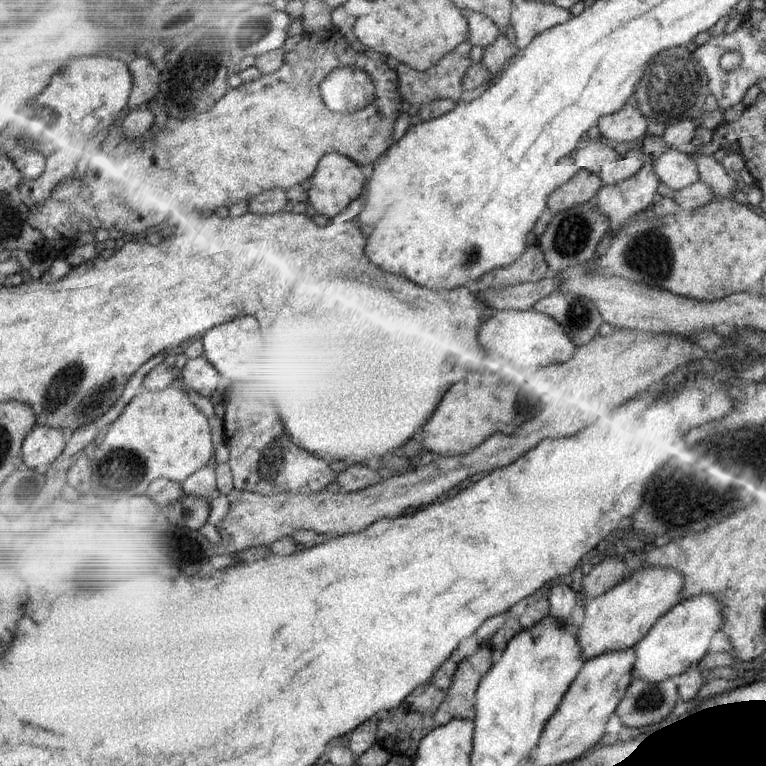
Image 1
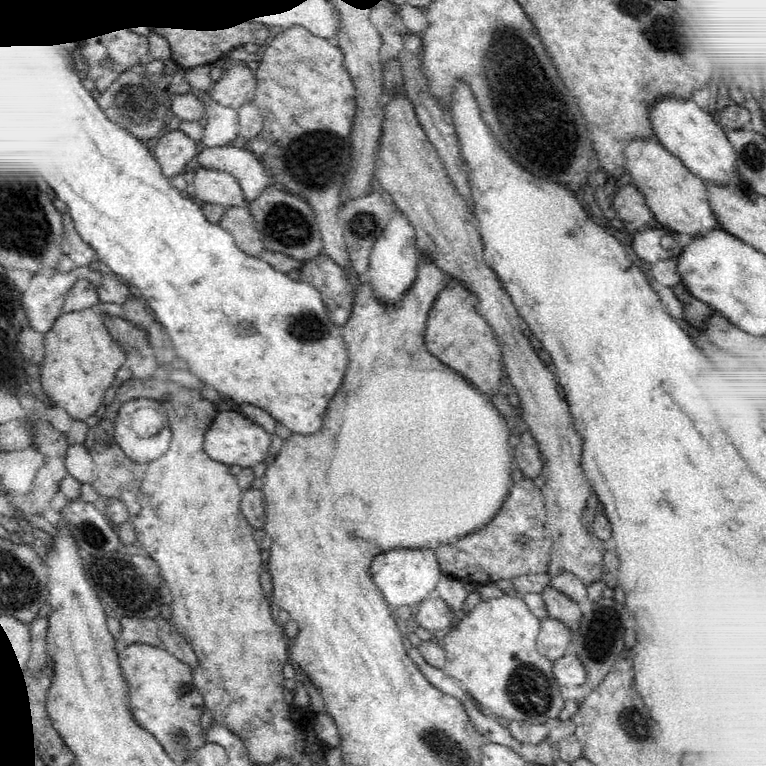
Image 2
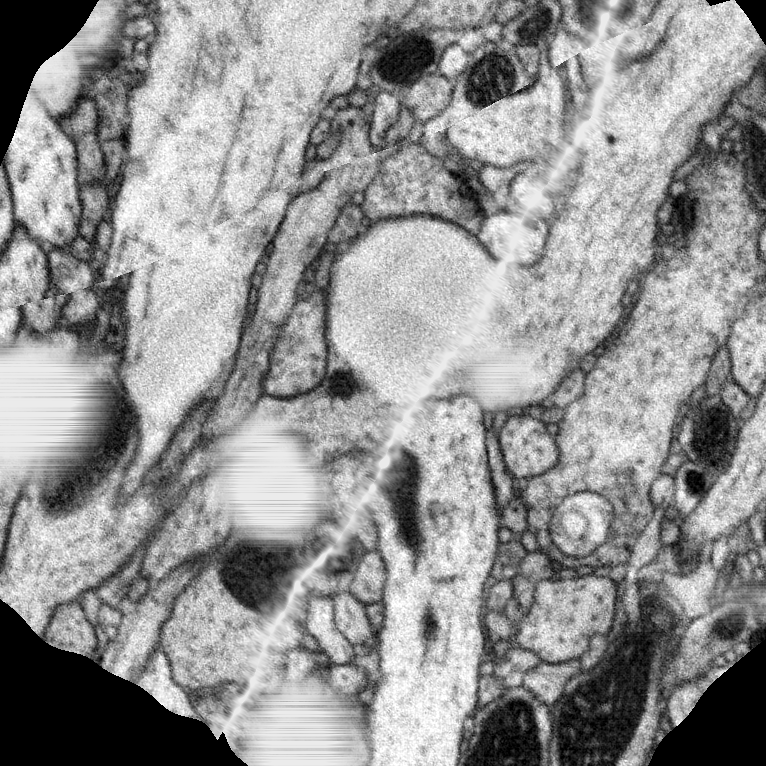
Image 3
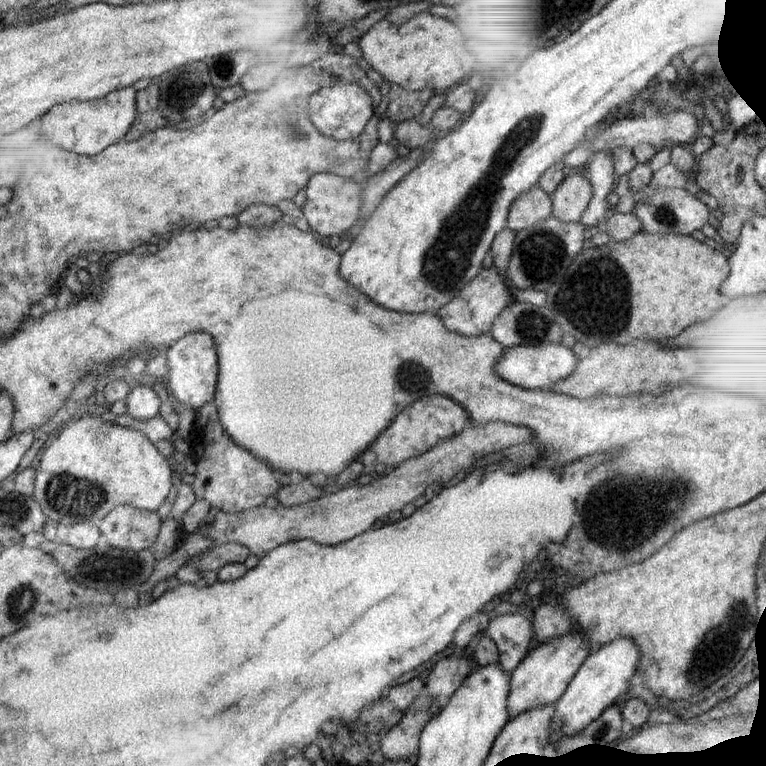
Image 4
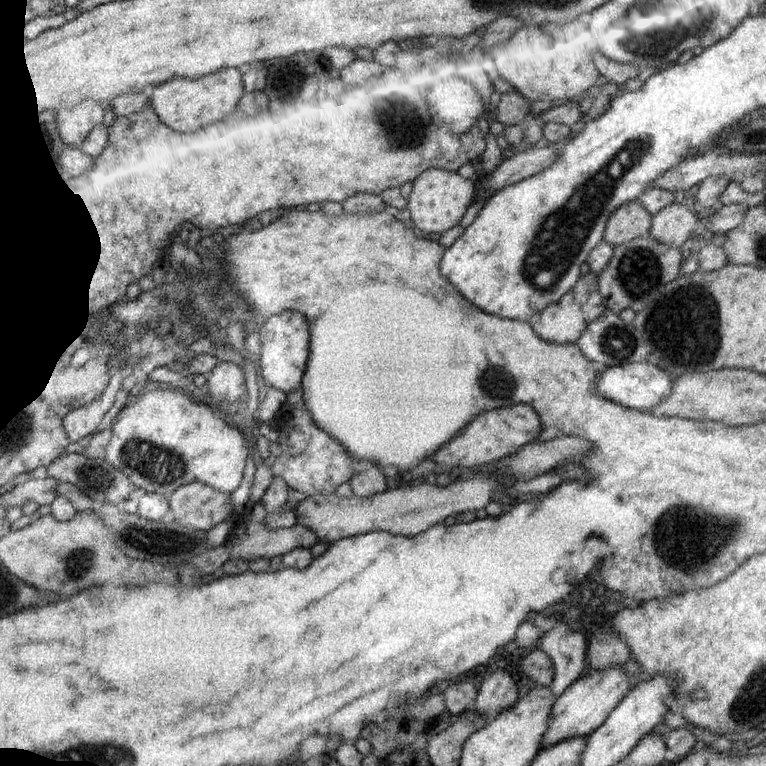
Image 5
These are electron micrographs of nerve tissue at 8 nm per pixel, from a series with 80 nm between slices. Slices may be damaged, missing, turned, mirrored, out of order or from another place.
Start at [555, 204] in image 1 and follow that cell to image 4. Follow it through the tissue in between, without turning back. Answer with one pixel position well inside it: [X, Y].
[536, 205]

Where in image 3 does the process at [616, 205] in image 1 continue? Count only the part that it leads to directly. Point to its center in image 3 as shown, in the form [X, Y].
[320, 625]

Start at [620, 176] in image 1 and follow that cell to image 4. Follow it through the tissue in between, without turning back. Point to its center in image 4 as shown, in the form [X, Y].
[573, 197]

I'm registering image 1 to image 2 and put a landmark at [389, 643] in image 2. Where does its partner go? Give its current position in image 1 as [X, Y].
[167, 333]

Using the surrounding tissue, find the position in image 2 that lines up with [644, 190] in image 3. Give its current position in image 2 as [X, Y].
[351, 698]

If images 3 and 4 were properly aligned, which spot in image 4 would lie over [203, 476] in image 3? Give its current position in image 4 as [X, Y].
[578, 404]

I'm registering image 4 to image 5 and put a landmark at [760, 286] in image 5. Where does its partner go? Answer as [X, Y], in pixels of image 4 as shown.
[660, 253]

